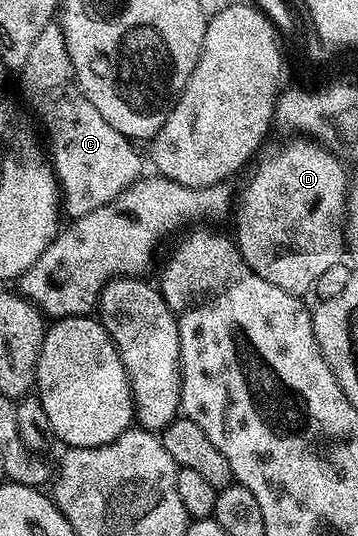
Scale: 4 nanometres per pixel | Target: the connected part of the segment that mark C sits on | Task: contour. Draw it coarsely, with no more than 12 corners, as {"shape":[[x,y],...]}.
{"shape":[[60,24],[18,77],[63,212],[90,215],[140,180],[133,138],[86,99]]}

